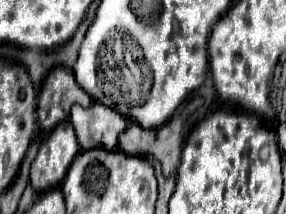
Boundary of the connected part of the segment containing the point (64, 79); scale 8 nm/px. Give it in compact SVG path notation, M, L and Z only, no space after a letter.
M58 66L46 76L38 96L36 112L38 112L40 130L50 132L60 122L64 122L70 116L72 104L80 104L82 108L88 108L92 104L92 98L88 98L88 94L80 90L70 70Z

